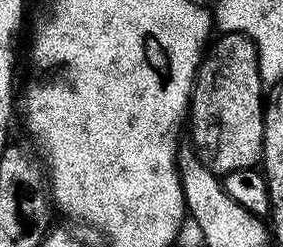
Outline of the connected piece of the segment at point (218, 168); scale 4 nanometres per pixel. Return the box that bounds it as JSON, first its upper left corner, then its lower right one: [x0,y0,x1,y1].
[191,34,266,176]

